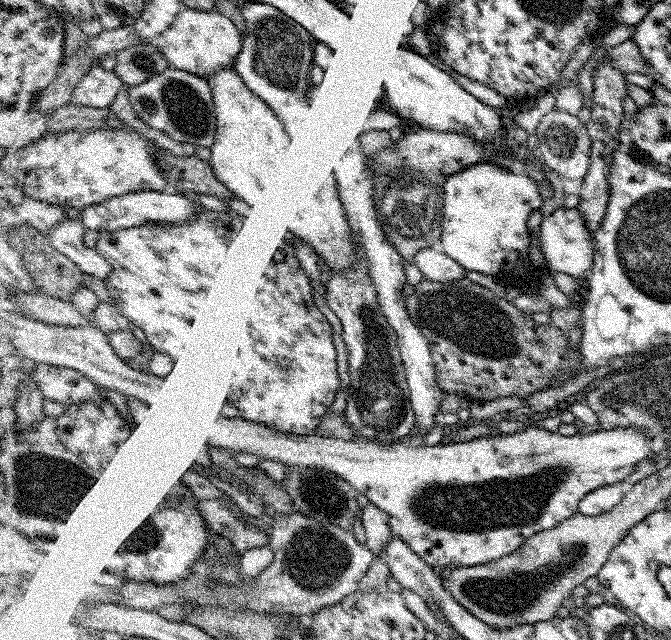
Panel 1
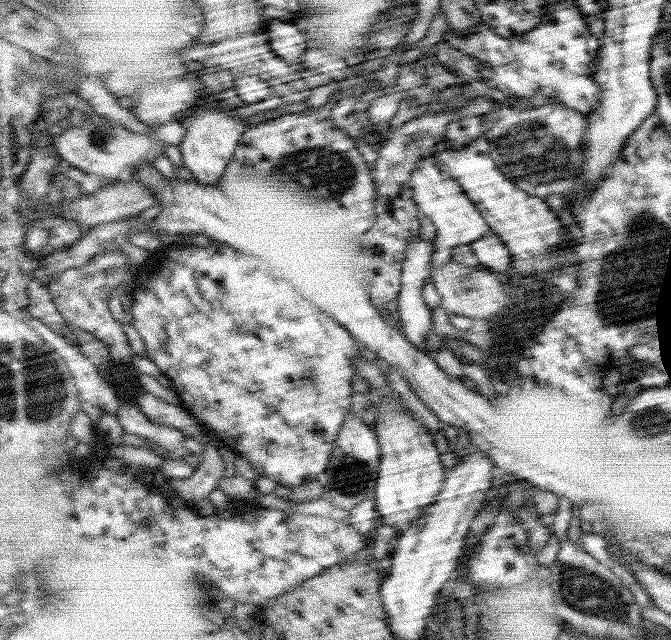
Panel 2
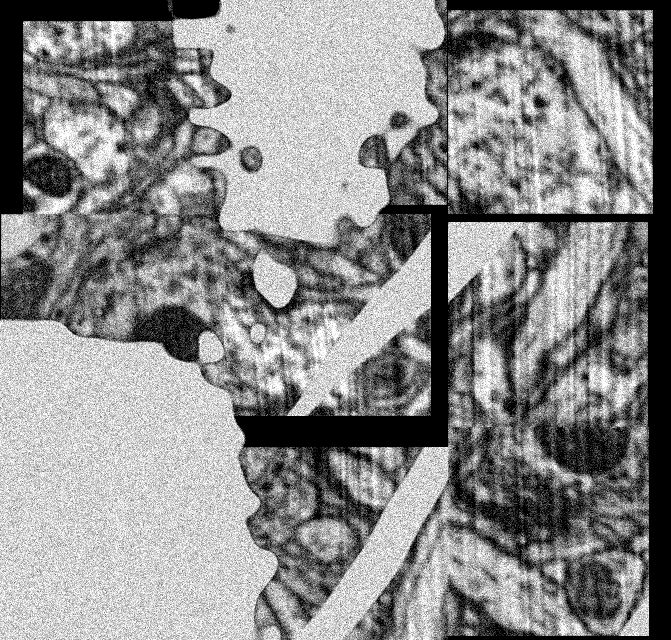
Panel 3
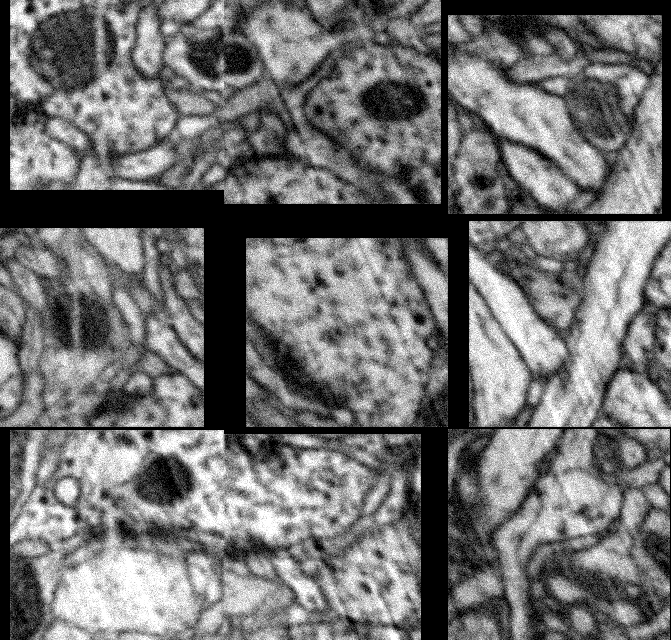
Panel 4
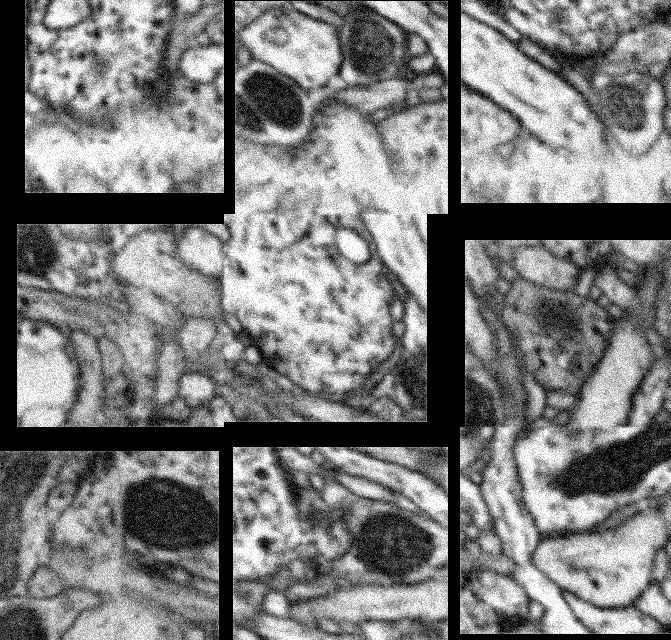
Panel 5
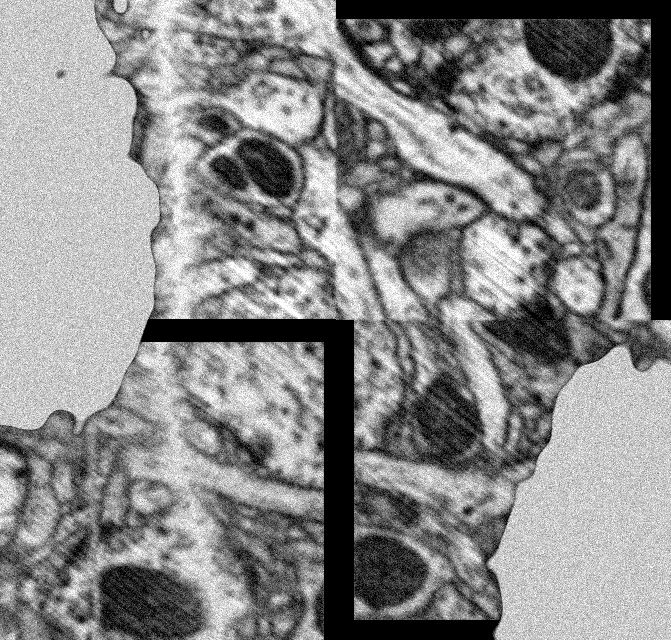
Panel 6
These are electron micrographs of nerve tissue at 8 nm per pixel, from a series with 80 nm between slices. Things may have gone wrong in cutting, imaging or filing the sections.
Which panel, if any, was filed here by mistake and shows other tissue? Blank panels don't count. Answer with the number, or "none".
none

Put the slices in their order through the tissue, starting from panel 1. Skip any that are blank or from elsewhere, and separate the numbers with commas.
1, 6, 5, 3, 4, 2

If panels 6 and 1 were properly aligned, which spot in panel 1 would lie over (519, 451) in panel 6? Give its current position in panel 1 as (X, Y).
(448, 439)

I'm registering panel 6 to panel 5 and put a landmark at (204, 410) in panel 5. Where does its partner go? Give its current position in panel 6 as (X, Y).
(158, 513)

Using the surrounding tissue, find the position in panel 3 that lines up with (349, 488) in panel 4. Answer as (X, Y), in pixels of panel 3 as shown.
(401, 360)

